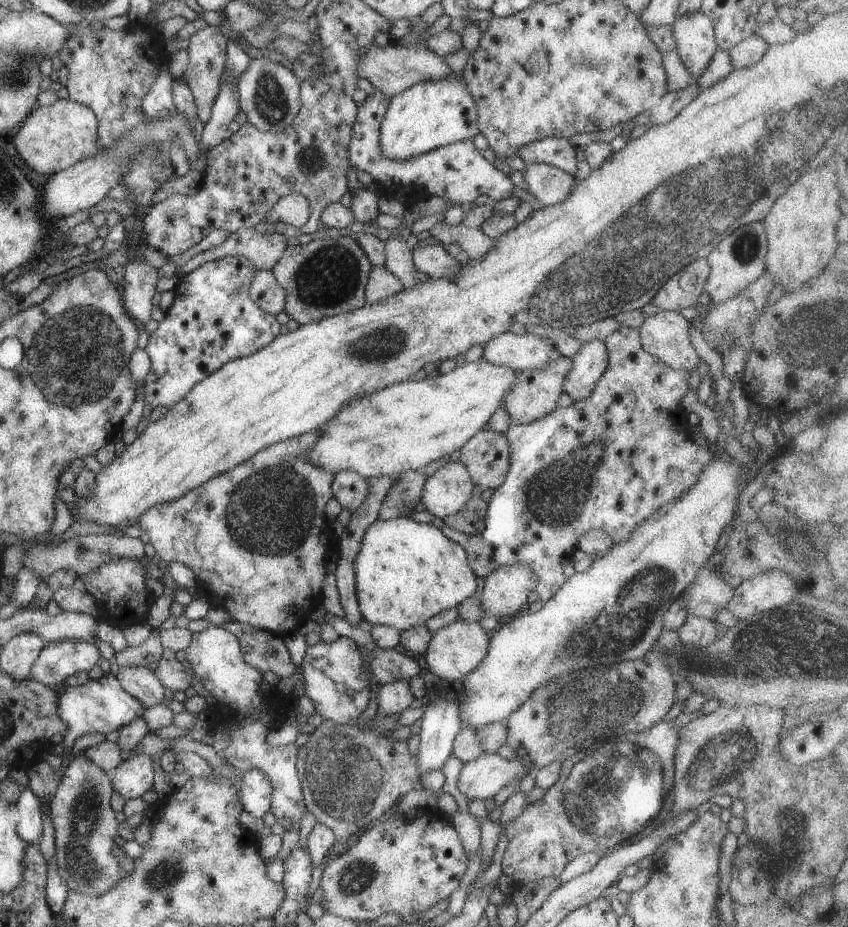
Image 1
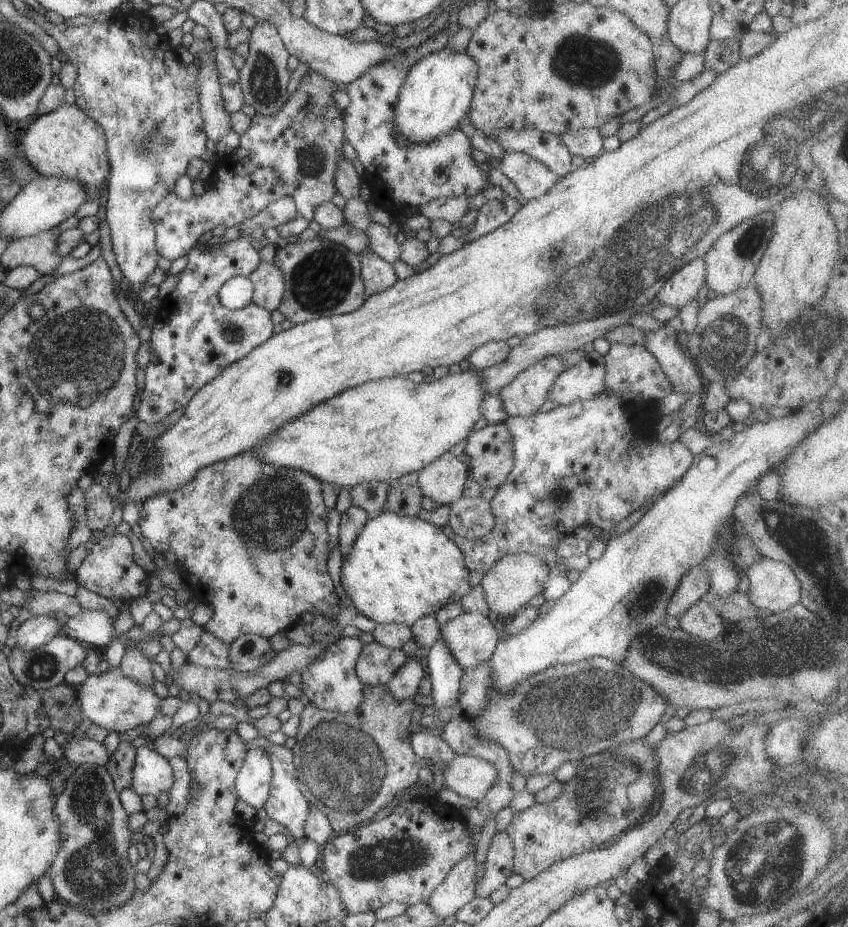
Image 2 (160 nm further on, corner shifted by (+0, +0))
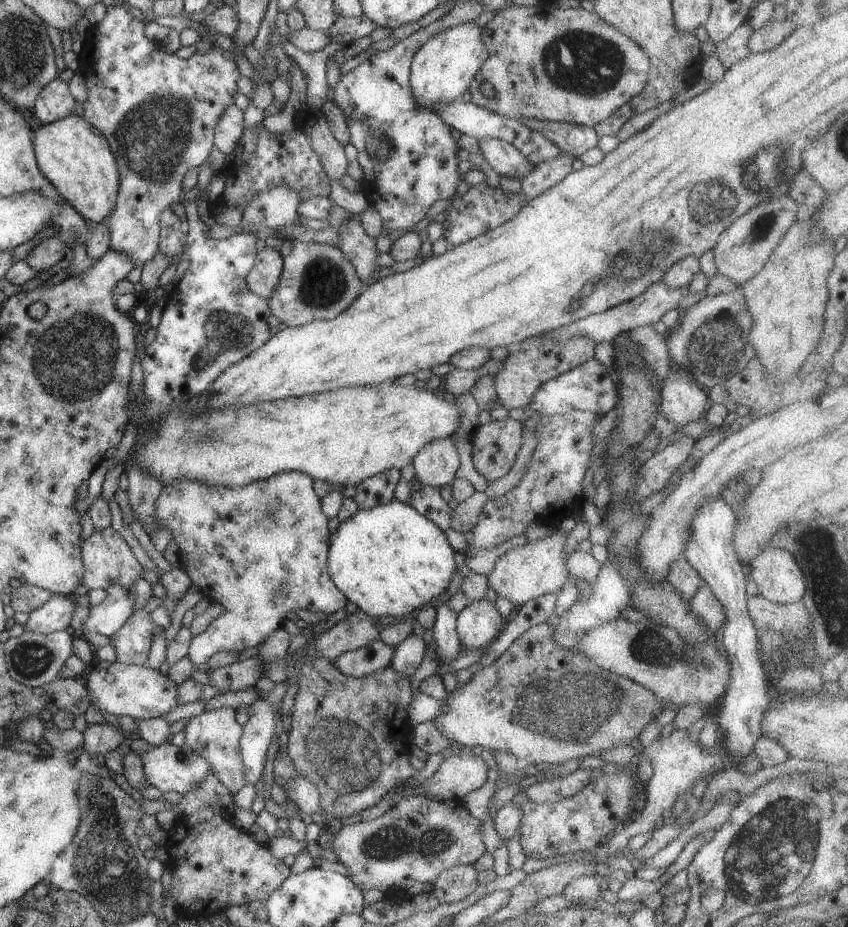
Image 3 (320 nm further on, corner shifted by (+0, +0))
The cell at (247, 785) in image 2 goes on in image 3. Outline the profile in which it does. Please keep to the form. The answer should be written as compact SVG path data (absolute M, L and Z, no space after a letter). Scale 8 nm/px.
M262 697L256 699L251 707L251 715L243 725L240 746L247 782L255 785L264 768L266 751L274 736L277 715L270 703Z

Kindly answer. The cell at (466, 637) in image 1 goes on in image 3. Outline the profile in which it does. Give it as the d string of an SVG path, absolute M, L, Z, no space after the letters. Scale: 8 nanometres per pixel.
M487 597L472 601L457 613L457 633L462 652L488 647L503 630L504 618Z

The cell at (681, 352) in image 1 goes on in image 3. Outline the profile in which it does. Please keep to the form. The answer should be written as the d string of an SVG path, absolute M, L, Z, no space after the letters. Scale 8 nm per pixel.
M673 367L669 376L660 384L661 408L665 418L676 426L682 426L699 420L706 410L708 395L691 376Z

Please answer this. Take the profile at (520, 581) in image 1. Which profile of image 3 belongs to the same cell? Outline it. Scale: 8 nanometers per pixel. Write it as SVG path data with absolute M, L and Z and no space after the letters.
M556 531L546 538L528 541L528 543L512 548L504 553L496 562L487 582L495 592L506 597L514 605L521 607L532 598L546 593L558 593L568 580L569 568L564 555L564 542L567 535Z

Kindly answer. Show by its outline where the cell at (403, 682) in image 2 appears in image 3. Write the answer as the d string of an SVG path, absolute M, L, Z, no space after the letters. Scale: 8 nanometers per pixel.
M418 631L410 633L395 646L391 665L399 675L410 677L422 662L427 644Z

